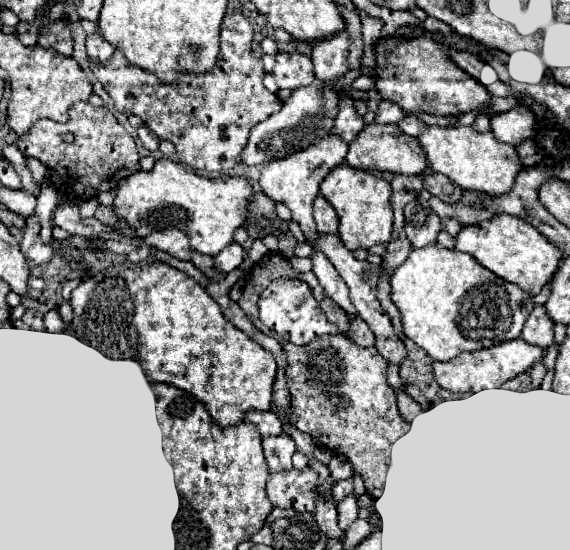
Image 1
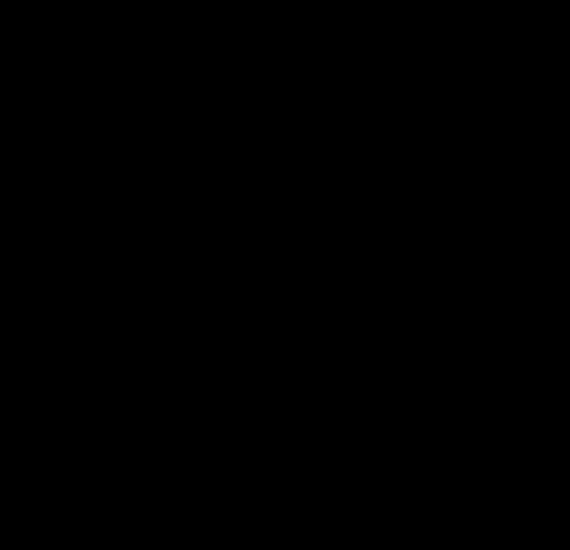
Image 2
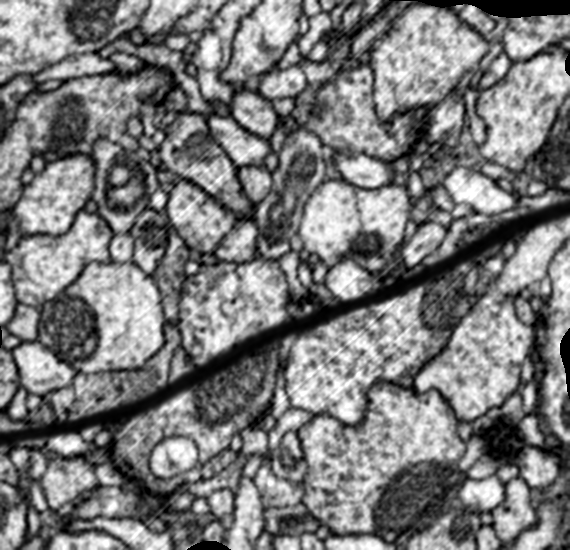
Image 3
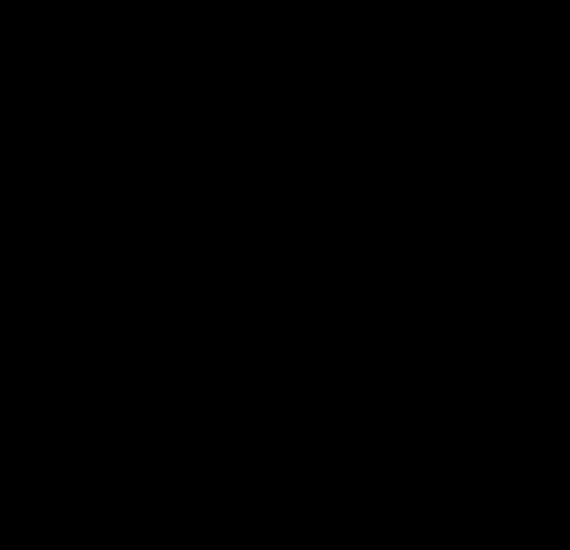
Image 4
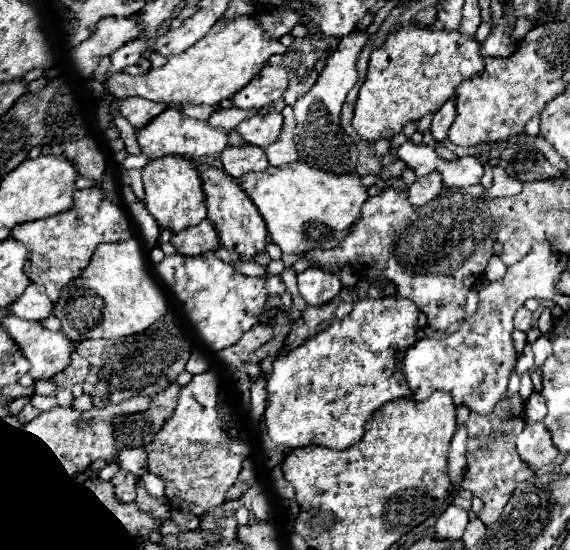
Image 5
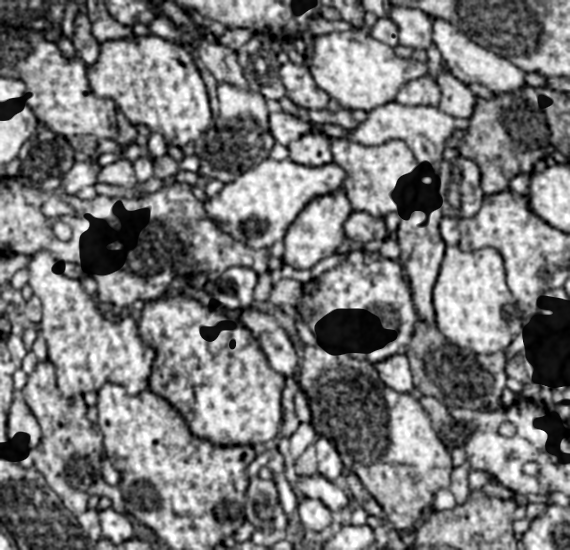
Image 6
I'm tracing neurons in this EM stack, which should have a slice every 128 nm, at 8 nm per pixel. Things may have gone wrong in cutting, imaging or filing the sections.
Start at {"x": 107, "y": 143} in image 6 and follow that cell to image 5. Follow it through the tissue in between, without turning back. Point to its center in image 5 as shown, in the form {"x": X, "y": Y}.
{"x": 502, "y": 186}

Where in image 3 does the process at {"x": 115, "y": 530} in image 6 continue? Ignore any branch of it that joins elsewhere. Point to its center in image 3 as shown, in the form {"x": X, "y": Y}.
{"x": 486, "y": 495}

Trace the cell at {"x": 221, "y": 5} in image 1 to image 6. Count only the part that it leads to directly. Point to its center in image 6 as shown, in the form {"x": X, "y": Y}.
{"x": 156, "y": 82}

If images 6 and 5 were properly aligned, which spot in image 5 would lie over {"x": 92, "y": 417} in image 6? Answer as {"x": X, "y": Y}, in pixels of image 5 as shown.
{"x": 467, "y": 421}

